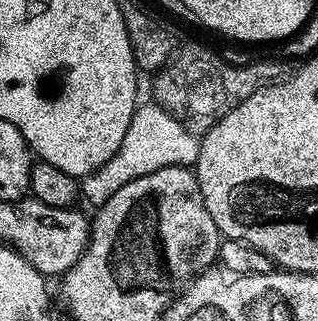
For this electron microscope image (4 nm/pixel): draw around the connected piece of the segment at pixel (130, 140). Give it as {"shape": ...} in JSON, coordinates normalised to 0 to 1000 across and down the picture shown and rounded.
{"shape":[[[484,312],[428,327],[418,374],[406,374],[406,411],[393,411],[393,436],[381,436],[381,461],[355,474],[355,486],[318,523],[277,542],[255,567],[255,617],[286,648],[333,636],[355,598],[393,586],[418,561],[443,548],[469,548],[469,536],[494,536],[531,517],[610,520],[626,492],[629,421],[594,411],[582,386],[569,386],[519,333]]]}

